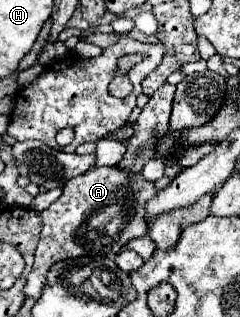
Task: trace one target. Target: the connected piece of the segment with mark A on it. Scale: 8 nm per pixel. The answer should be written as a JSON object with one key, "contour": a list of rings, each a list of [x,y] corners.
{"contour":[[[113,166],[93,168],[83,176],[67,180],[63,194],[41,212],[43,230],[39,246],[35,250],[33,270],[29,274],[29,284],[25,286],[27,298],[41,296],[45,284],[45,274],[53,262],[79,256],[109,256],[119,254],[121,246],[133,238],[147,234],[145,226],[145,202],[155,194],[153,182],[141,178],[141,174],[131,174]]]}

